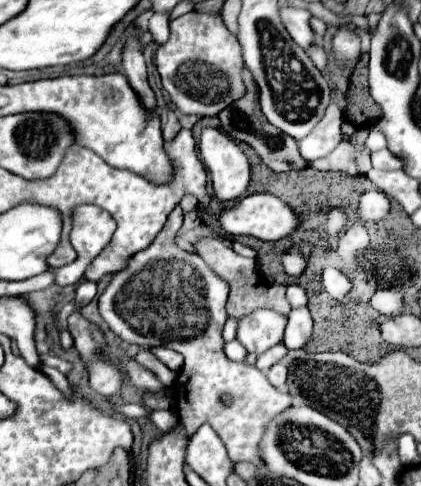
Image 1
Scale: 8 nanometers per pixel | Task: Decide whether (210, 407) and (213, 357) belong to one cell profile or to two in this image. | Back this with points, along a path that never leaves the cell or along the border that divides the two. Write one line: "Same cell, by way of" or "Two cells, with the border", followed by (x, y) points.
Same cell, by way of (208, 382)

